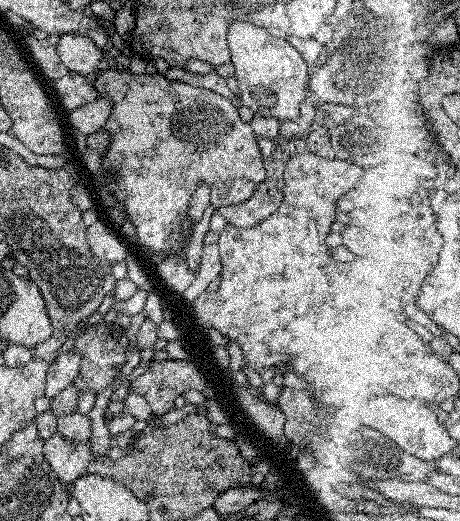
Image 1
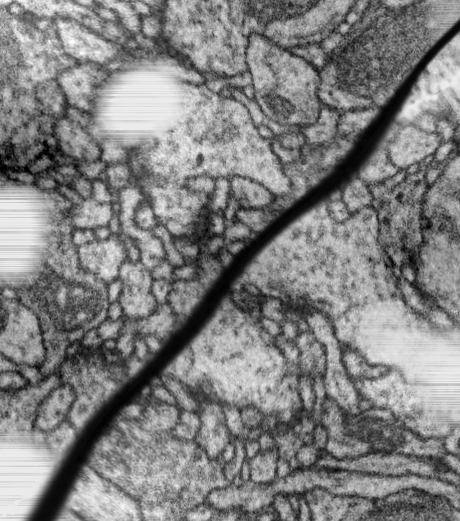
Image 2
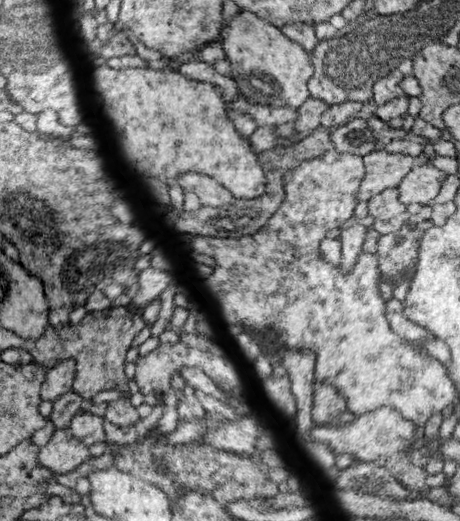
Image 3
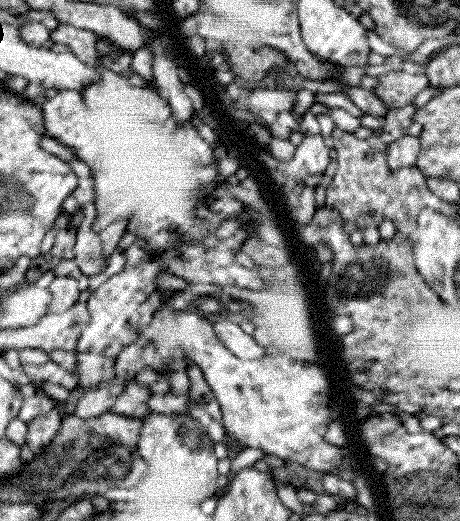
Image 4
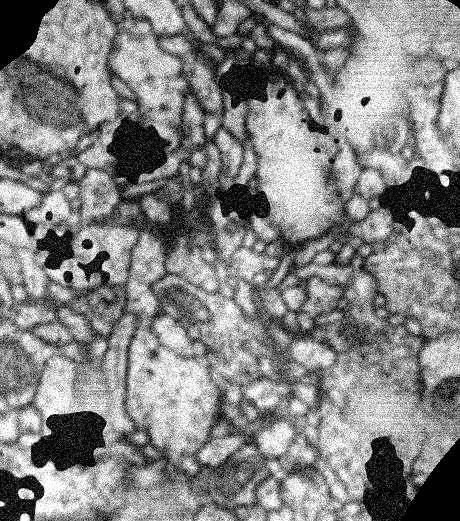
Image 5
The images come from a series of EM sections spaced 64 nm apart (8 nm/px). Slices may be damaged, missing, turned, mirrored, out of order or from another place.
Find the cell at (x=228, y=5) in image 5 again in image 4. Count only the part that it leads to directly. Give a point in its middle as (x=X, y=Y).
(x=141, y=62)

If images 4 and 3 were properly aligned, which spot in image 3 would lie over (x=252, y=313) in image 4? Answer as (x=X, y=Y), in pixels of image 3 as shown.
(x=191, y=217)

